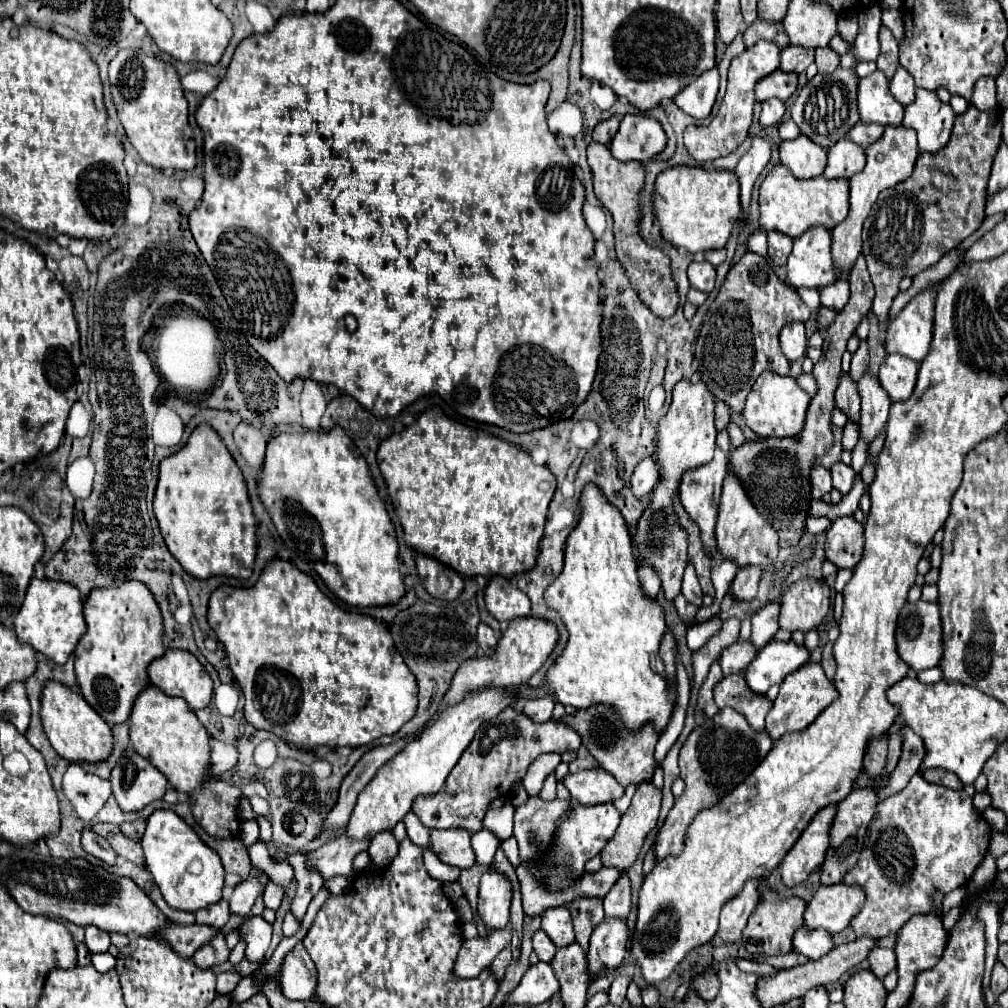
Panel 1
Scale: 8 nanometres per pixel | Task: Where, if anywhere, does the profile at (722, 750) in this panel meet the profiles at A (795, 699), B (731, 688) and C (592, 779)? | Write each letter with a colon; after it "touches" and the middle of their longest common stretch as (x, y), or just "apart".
A: touches (770, 734)
B: touches (743, 716)
C: apart

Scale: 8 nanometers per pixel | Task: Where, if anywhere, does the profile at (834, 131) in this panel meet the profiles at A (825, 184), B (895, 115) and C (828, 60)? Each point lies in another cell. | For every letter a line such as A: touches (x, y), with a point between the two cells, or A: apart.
A: apart
B: touches (857, 101)
C: touches (828, 71)

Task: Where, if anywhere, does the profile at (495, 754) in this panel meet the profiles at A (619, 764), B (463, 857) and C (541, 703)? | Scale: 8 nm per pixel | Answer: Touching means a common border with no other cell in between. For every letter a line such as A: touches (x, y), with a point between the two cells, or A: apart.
A: touches (573, 730)
B: touches (452, 828)
C: touches (532, 718)

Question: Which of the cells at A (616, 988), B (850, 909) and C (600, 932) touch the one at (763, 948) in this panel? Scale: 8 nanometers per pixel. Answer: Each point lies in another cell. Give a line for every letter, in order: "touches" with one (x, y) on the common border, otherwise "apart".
A: apart
B: touches (803, 915)
C: apart

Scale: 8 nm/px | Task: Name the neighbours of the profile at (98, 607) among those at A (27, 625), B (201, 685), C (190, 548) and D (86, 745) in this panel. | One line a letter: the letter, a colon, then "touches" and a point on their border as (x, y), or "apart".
A: touches (84, 627)
B: touches (150, 664)
C: apart
D: touches (95, 710)

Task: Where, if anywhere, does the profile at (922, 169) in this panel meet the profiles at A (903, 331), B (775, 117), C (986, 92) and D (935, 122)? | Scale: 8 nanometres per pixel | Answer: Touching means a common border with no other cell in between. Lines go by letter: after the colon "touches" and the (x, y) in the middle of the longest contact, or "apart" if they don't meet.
A: touches (886, 333)
B: apart
C: touches (983, 110)
D: touches (945, 145)

